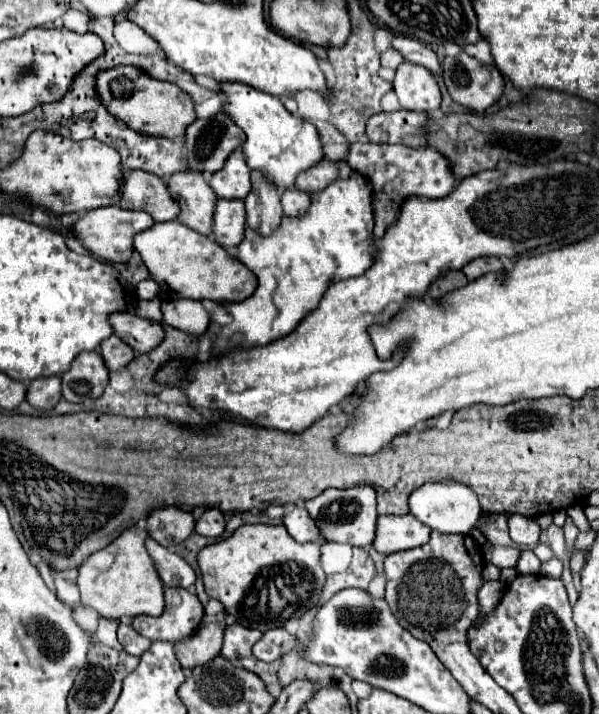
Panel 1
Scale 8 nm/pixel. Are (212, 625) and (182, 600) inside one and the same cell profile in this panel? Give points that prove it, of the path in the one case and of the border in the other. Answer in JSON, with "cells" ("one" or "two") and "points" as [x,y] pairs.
{"cells":"two","points":[[173,644],[184,640],[186,637],[191,637],[194,631],[196,631],[197,626],[200,626],[205,615]]}

